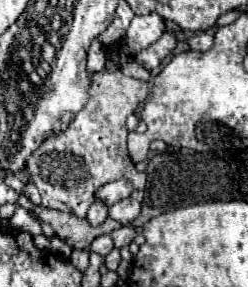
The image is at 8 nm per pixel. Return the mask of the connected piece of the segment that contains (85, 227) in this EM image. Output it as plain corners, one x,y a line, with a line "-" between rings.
19,196
17,206
35,212
39,216
41,222
49,224
55,232
55,236
59,236
61,240
65,240
71,248
87,248
97,236
101,234
109,234
115,228
119,228
121,224
107,218
101,226
89,226
89,222
85,218
75,218
73,214
63,214
61,210
47,210
41,206
35,206
27,196

